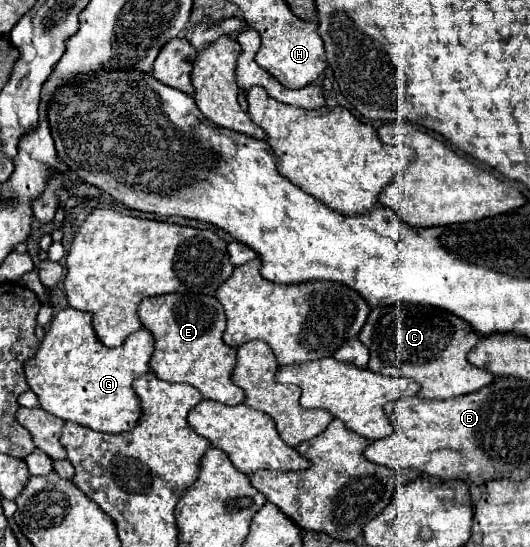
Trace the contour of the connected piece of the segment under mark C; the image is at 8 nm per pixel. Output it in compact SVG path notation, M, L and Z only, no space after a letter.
M390 304L374 308L362 326L358 340L370 350L368 370L384 376L404 376L420 384L418 398L452 398L472 394L488 386L494 376L488 370L476 368L466 360L466 354L478 344L476 330L462 318L426 308L424 304Z

